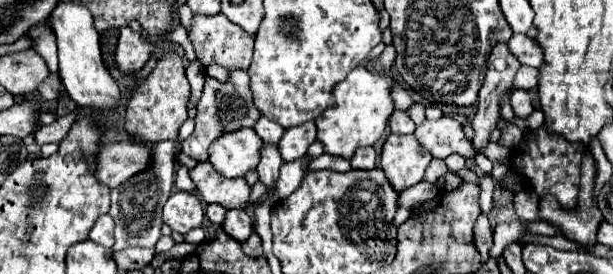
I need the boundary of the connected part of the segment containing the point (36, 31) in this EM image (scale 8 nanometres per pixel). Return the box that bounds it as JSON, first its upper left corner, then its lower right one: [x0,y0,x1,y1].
[26,26,58,72]

